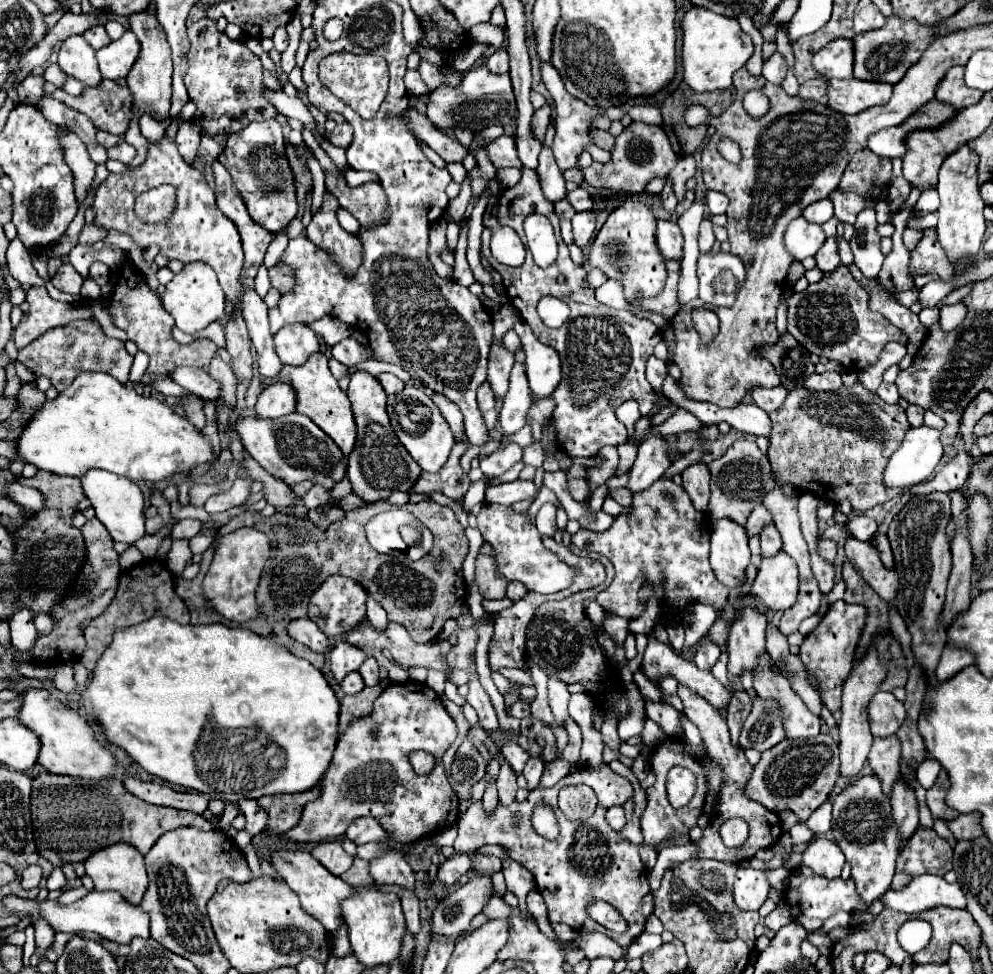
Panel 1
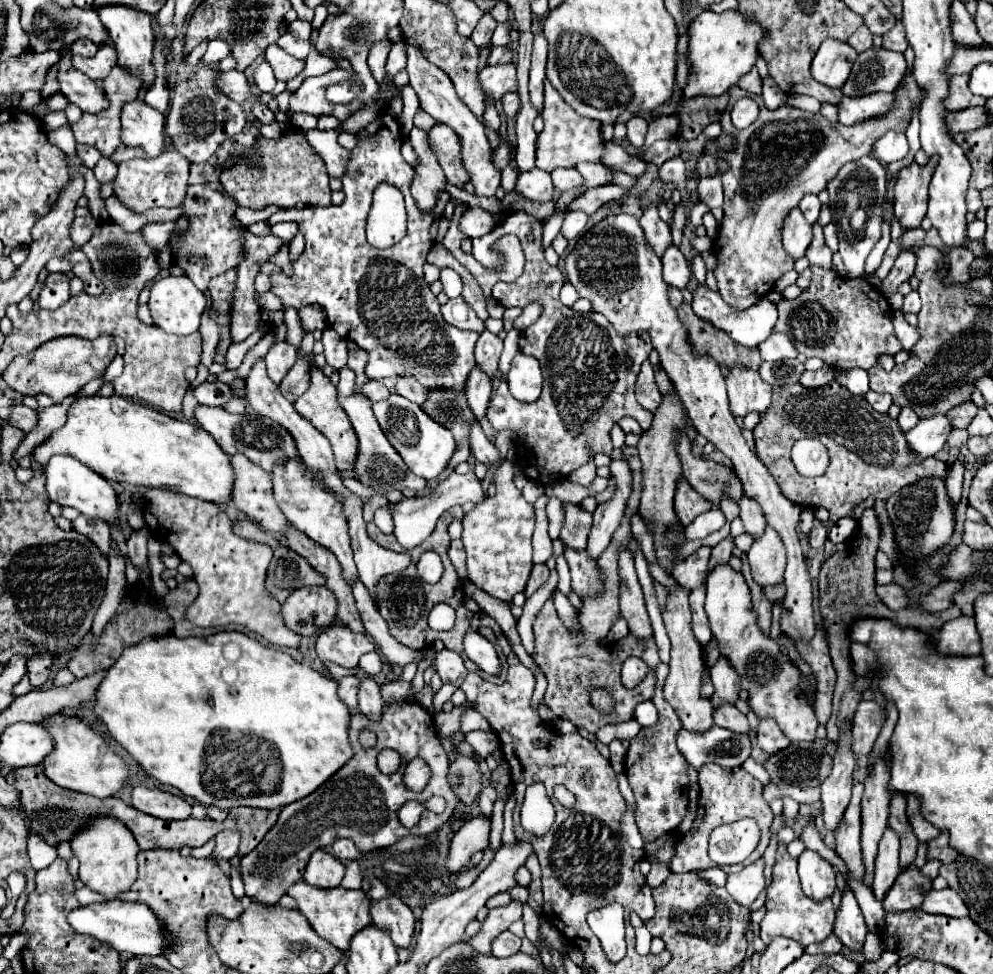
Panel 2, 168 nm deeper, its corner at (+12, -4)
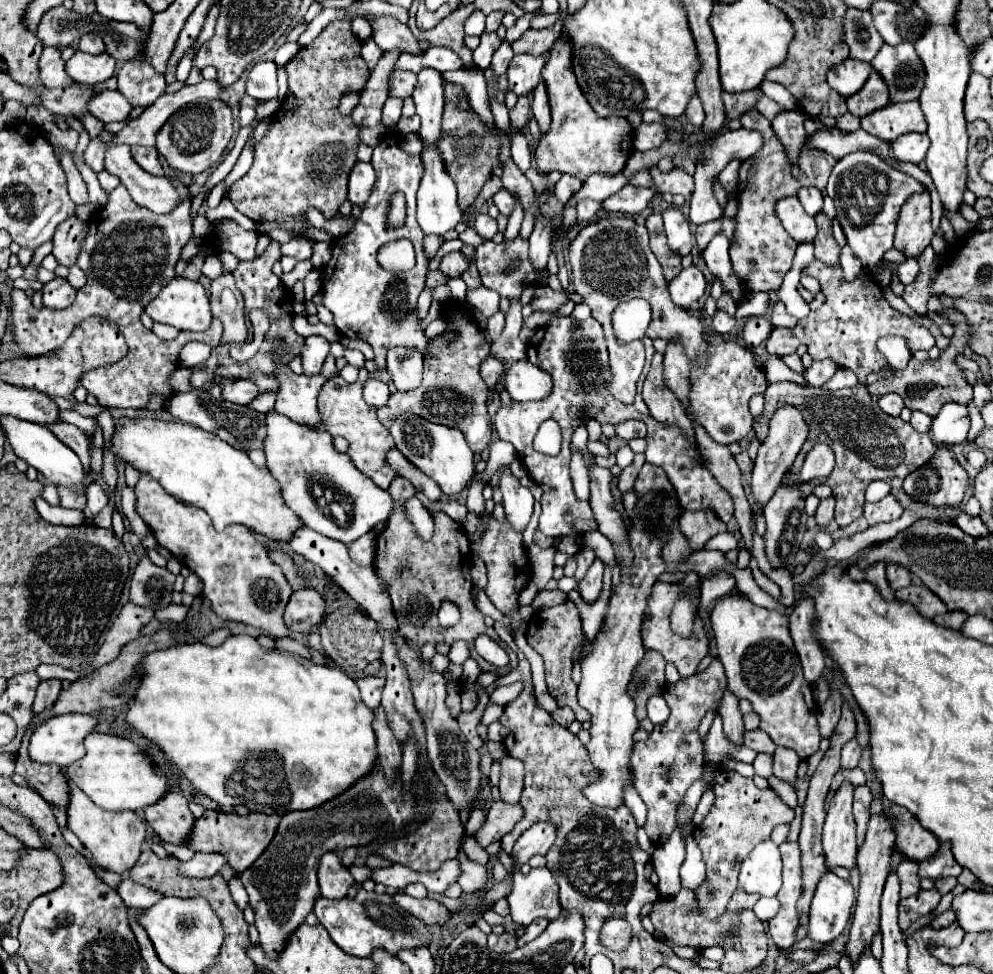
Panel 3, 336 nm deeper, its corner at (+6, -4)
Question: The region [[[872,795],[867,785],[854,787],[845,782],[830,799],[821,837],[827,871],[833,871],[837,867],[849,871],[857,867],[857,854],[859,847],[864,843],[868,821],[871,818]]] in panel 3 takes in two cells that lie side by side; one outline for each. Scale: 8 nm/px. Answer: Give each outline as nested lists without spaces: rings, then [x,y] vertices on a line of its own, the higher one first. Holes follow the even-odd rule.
[[[845,782],[829,801],[821,837],[827,871],[833,871],[837,867],[846,868],[849,871],[857,867],[859,847],[857,843],[857,824],[853,816],[853,793],[854,786]]]
[[[865,786],[854,787],[853,793],[853,816],[857,824],[858,847],[864,843],[865,832],[870,820],[870,802],[872,802],[871,789]]]

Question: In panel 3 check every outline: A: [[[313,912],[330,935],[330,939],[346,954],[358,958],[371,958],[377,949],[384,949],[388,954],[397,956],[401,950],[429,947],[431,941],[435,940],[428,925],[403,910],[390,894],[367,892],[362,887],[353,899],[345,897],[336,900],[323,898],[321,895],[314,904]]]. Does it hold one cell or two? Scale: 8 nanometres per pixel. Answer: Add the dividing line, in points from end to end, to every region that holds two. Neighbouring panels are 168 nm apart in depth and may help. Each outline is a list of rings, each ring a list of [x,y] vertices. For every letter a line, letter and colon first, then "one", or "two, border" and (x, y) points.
A: one

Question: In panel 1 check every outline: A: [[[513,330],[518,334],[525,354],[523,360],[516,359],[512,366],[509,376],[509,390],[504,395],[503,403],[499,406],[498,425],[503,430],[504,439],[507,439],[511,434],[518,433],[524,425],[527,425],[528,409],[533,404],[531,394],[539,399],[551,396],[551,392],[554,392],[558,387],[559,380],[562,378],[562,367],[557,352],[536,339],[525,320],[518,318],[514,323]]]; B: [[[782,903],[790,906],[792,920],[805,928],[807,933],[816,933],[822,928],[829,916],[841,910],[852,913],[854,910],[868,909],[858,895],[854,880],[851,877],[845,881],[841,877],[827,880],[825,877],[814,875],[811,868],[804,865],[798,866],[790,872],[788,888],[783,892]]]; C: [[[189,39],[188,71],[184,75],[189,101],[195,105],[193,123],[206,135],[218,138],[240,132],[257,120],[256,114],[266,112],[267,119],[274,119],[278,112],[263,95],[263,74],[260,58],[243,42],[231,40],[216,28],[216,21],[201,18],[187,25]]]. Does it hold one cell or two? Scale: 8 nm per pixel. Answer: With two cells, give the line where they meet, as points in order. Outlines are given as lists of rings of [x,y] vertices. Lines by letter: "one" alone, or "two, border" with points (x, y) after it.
A: two, border (522, 360), (526, 383), (532, 393)
B: one
C: one

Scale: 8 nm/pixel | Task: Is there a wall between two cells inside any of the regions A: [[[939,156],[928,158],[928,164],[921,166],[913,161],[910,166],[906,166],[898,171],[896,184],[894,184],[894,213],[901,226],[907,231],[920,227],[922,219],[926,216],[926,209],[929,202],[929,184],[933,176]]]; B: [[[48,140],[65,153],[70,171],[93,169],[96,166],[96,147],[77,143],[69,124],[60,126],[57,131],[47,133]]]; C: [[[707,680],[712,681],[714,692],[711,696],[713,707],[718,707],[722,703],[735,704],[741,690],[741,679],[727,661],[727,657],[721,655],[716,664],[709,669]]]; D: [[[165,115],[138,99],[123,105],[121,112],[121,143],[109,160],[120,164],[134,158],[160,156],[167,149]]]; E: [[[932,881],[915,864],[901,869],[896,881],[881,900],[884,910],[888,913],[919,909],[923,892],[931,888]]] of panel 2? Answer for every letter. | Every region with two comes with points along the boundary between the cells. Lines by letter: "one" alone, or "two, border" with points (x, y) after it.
A: one
B: two, border (77, 143), (75, 149), (78, 158), (87, 168)
C: one
D: two, border (121, 143), (131, 147), (138, 147), (145, 156)
E: one

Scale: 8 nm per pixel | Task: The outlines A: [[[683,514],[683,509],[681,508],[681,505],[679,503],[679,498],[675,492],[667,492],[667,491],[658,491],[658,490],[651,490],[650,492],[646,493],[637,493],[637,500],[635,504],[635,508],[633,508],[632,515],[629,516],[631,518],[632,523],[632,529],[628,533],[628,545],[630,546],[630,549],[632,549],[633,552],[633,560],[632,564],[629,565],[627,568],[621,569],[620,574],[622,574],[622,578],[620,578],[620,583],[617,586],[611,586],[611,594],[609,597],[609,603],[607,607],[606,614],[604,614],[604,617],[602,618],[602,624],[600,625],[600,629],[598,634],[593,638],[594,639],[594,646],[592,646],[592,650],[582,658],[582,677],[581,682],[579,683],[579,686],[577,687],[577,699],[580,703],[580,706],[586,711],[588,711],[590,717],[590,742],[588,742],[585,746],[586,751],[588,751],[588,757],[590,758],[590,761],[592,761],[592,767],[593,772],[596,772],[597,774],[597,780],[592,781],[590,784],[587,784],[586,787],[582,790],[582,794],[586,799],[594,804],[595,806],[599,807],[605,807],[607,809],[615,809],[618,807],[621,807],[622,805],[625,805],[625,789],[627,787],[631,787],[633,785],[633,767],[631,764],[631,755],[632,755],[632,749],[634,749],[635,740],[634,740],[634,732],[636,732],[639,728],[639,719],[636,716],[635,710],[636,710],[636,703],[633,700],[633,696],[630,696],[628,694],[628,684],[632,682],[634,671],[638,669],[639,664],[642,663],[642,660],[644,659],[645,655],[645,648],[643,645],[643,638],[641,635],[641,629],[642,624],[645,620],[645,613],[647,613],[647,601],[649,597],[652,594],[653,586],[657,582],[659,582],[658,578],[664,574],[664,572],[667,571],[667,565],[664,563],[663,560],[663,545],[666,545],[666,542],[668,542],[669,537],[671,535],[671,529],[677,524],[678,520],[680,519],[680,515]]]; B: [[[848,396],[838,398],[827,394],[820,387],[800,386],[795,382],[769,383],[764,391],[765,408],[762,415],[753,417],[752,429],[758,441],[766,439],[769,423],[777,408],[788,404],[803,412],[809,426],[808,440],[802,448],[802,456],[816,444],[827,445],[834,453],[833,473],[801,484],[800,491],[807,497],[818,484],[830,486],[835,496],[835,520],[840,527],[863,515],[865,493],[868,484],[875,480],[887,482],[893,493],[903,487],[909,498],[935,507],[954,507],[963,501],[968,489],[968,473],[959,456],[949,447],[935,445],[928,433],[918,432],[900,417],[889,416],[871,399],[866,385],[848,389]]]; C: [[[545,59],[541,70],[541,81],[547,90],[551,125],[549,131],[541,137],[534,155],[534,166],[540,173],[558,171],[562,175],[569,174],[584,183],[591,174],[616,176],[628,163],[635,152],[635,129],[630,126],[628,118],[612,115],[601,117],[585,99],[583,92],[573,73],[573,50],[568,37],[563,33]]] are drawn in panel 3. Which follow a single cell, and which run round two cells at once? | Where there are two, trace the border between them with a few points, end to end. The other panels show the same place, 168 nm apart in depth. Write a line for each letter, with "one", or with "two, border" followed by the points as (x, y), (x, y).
A: one
B: two, border (938, 446), (934, 454), (926, 462), (917, 467), (903, 480), (903, 486)
C: one

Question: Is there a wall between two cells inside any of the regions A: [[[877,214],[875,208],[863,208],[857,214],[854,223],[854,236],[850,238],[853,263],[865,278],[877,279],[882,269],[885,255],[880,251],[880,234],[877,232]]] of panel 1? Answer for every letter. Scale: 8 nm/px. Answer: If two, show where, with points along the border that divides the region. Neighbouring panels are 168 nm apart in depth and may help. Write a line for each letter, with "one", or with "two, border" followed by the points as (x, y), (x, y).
A: one

